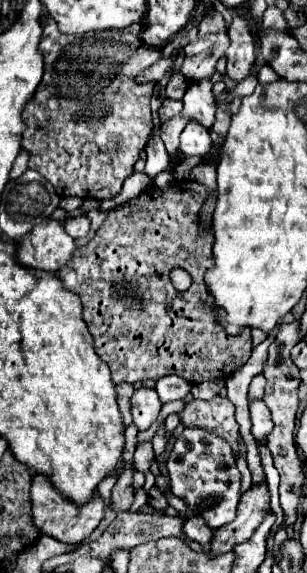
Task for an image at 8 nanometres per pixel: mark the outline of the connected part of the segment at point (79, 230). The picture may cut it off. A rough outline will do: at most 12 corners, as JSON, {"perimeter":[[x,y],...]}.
{"perimeter":[[70,217],[64,227],[70,235],[86,237],[90,219]]}

